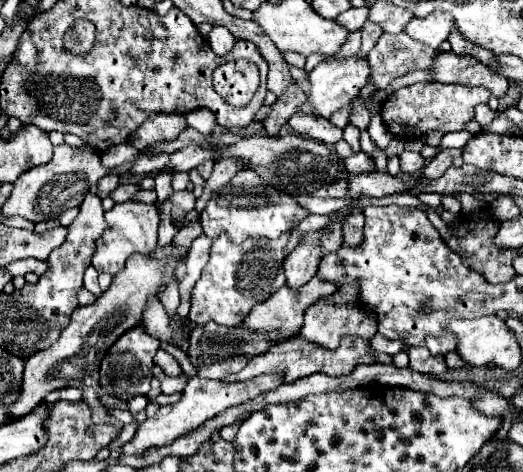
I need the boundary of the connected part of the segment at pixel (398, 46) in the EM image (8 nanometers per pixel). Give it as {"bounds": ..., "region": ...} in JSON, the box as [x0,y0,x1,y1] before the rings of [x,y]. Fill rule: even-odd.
{"bounds":[368,32,438,90],"region":[[[404,32],[396,36],[382,34],[378,44],[368,54],[368,62],[372,66],[370,82],[384,90],[398,76],[404,76],[412,70],[434,68],[438,54],[438,50],[418,44],[418,40],[412,40]]]}

